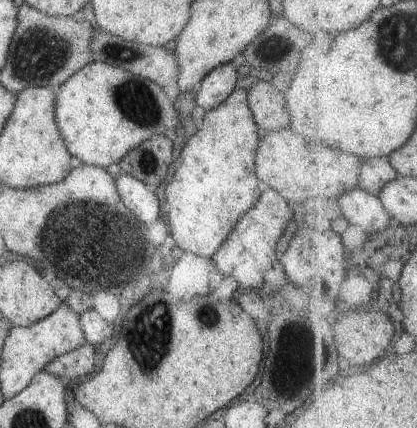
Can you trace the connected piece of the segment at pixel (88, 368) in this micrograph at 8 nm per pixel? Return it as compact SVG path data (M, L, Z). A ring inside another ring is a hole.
M84 342L72 351L55 357L45 365L44 370L58 376L64 383L74 377L83 379L94 371L94 346Z

